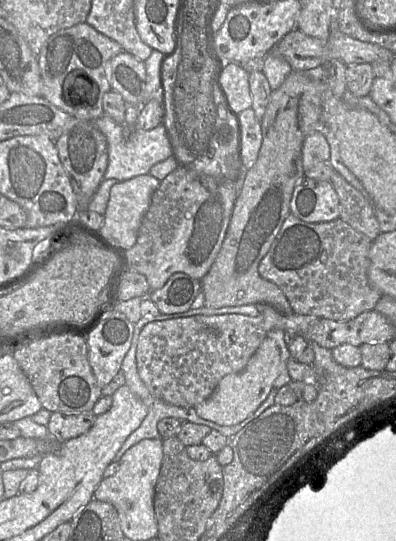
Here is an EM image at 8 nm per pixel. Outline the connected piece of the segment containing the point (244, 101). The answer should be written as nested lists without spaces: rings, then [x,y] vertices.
[[[225,62],[222,72],[217,76],[217,82],[226,96],[226,102],[236,114],[252,107],[249,74],[250,72],[242,65]]]

